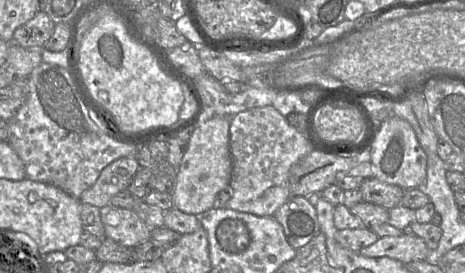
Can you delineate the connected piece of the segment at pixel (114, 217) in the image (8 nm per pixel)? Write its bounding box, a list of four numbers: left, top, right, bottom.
[100,205,151,248]

